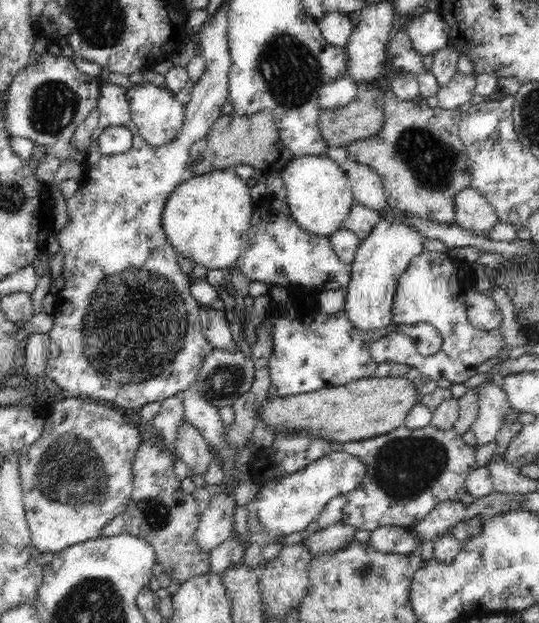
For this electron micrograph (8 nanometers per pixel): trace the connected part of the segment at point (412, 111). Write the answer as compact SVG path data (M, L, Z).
M383 89L383 115L385 122L383 122L383 128L379 134L371 136L371 138L365 138L365 140L357 140L357 142L351 142L347 146L347 163L359 163L371 167L381 177L385 194L387 195L387 202L389 208L397 210L399 213L403 213L407 216L417 216L424 220L431 220L435 223L453 223L455 220L455 202L454 196L464 188L471 187L472 171L471 162L467 153L467 149L463 145L461 138L459 137L459 122L461 120L462 112L459 109L444 110L436 105L431 104L428 100L422 97L417 98L415 101L398 100L395 93L391 89Z

